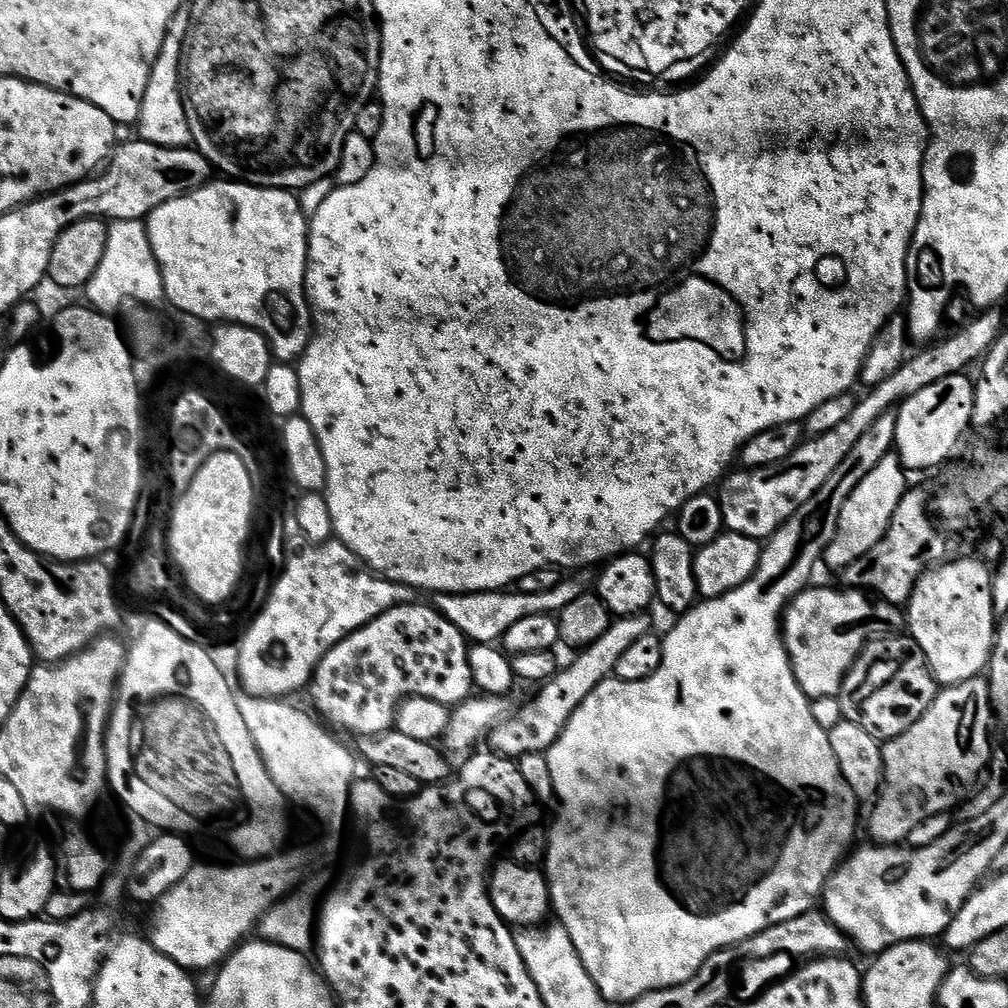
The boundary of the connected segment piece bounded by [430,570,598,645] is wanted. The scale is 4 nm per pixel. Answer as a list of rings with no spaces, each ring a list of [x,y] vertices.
[[[576,570],[565,575],[550,590],[542,590],[542,594],[526,594],[519,590],[501,590],[499,592],[437,592],[431,597],[431,607],[437,608],[444,617],[473,645],[491,644],[503,641],[506,630],[510,626],[522,622],[522,618],[535,616],[550,616],[559,614],[574,598],[585,595],[595,585],[597,573],[592,570]]]

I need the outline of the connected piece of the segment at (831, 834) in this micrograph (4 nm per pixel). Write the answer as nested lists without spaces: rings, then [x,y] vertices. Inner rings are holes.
[[[891,411],[882,414],[882,418],[878,418],[878,422],[874,422],[874,426],[870,426],[870,430],[866,430],[866,434],[862,434],[862,438],[858,438],[858,443],[854,445],[854,450],[850,450],[850,454],[846,454],[846,458],[842,458],[842,466],[838,466],[838,470],[834,470],[834,474],[830,474],[830,478],[826,478],[826,482],[822,486],[822,490],[818,490],[818,494],[814,494],[814,498],[810,498],[810,502],[806,502],[790,519],[778,529],[773,536],[769,536],[766,543],[763,545],[760,554],[760,565],[755,574],[742,586],[738,586],[730,594],[719,596],[713,600],[701,599],[696,607],[689,612],[683,613],[679,617],[680,620],[672,629],[669,630],[668,636],[663,637],[664,642],[664,657],[662,658],[662,666],[654,674],[650,674],[650,678],[642,678],[642,682],[626,682],[625,680],[617,680],[609,678],[600,683],[599,686],[590,694],[590,698],[586,698],[586,702],[582,702],[582,706],[578,706],[578,710],[574,710],[574,714],[570,718],[570,722],[566,722],[566,726],[562,730],[562,734],[558,738],[558,742],[554,742],[554,746],[549,748],[546,755],[550,762],[550,778],[554,778],[554,800],[555,803],[560,803],[560,813],[556,816],[556,825],[547,833],[547,855],[542,861],[542,871],[548,877],[548,892],[552,896],[551,911],[554,913],[558,924],[564,927],[570,938],[573,940],[574,946],[577,948],[578,956],[582,960],[583,966],[589,972],[590,978],[595,986],[604,995],[608,1002],[613,1005],[620,1004],[626,1006],[632,1000],[642,998],[651,992],[657,992],[663,988],[673,988],[682,982],[686,982],[690,978],[694,978],[694,974],[698,974],[698,970],[706,962],[706,958],[710,958],[715,952],[722,948],[729,948],[731,944],[742,942],[746,938],[750,938],[754,934],[758,934],[762,930],[766,930],[771,924],[781,924],[790,918],[798,918],[804,912],[813,911],[812,904],[821,899],[822,893],[825,890],[825,885],[831,879],[832,875],[840,868],[842,861],[845,859],[846,851],[844,847],[852,840],[852,835],[856,832],[856,807],[858,801],[854,790],[850,790],[848,783],[842,778],[842,774],[838,770],[838,758],[834,758],[834,750],[830,746],[830,738],[828,737],[829,729],[818,726],[818,722],[814,722],[814,714],[812,713],[812,701],[802,690],[802,686],[798,686],[796,675],[792,669],[792,663],[788,657],[788,651],[784,645],[784,634],[782,631],[782,617],[784,609],[792,603],[792,599],[805,588],[809,587],[812,576],[812,571],[816,568],[816,563],[821,563],[822,557],[826,549],[830,546],[830,542],[834,538],[834,530],[838,526],[838,514],[842,514],[842,506],[846,506],[846,498],[850,498],[850,494],[854,494],[854,486],[858,486],[858,482],[862,482],[862,478],[866,478],[866,474],[870,474],[870,470],[874,470],[874,466],[878,466],[878,462],[882,462],[882,458],[886,458],[886,454],[893,451],[896,443],[896,412]]]

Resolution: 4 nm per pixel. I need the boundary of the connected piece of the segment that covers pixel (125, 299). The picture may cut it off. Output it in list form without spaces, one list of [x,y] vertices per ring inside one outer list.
[[[114,220],[108,224],[106,254],[102,254],[102,263],[98,270],[94,270],[94,278],[90,278],[82,292],[88,295],[87,303],[91,307],[105,314],[116,314],[131,300],[136,306],[156,306],[159,300],[165,299],[162,270],[154,256],[144,220]]]

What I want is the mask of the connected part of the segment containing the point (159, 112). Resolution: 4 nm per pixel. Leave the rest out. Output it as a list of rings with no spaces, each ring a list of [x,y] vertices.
[[[185,6],[178,10],[178,14],[174,14],[166,38],[162,42],[162,50],[152,67],[150,82],[146,86],[146,94],[142,98],[142,110],[138,121],[139,139],[163,148],[186,148],[192,144],[190,122],[186,118],[186,110],[184,109],[182,65],[180,62],[180,51],[184,48],[184,39],[191,13],[191,7]]]

